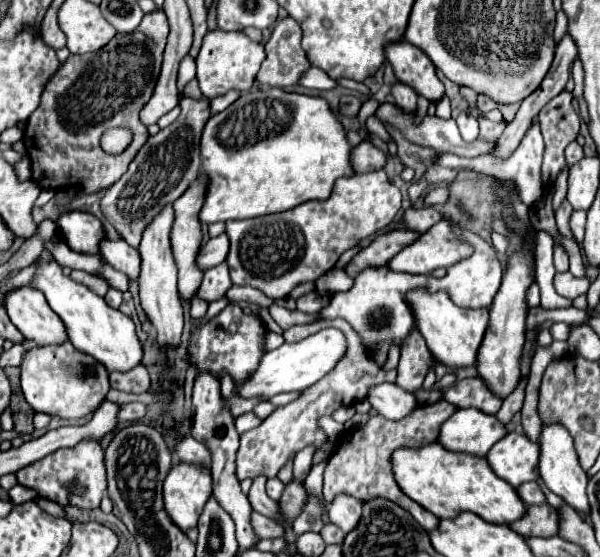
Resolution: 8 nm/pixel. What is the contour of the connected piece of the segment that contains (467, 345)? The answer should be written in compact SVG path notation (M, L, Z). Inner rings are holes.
M418 288L418 290L410 290L410 294L406 294L404 298L412 308L418 332L422 334L422 338L428 344L428 350L434 354L434 358L440 364L446 364L452 368L476 364L476 352L488 326L486 308L480 308L480 310L460 308L450 300L450 296L444 294L444 290L428 292L426 288Z

